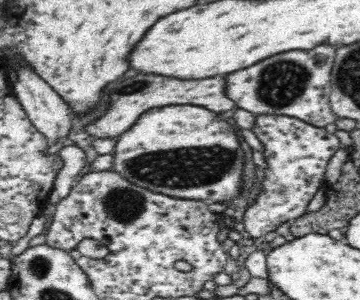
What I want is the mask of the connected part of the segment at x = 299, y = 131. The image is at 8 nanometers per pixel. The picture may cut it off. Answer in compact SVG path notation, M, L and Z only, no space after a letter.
M281 114L253 116L255 125L250 130L263 145L261 152L267 163L257 197L254 203L247 206L242 219L246 231L254 239L275 231L279 225L290 223L306 212L315 193L326 185L323 175L327 162L342 145L335 133L296 117Z

